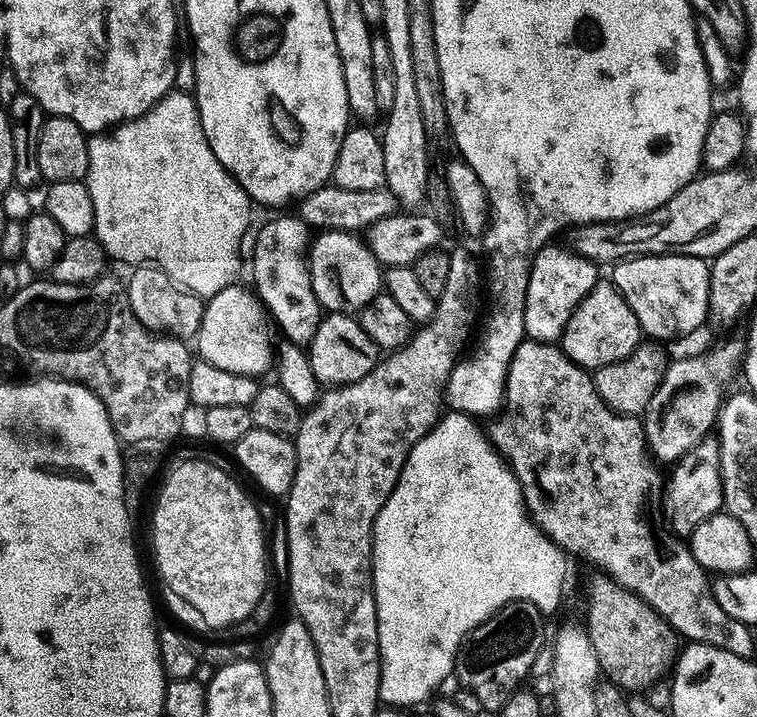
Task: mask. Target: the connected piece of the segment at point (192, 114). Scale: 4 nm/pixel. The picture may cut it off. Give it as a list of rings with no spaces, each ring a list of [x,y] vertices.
[[[173,90],[165,94],[157,104],[146,114],[142,114],[137,120],[128,120],[124,124],[117,124],[111,130],[105,130],[99,134],[88,136],[88,153],[90,154],[90,166],[86,183],[90,190],[90,198],[94,200],[94,229],[95,239],[100,241],[105,253],[116,260],[121,260],[128,266],[144,266],[149,260],[149,265],[155,266],[159,271],[168,275],[174,283],[181,288],[192,292],[201,298],[212,297],[224,287],[230,287],[236,280],[236,271],[240,268],[240,243],[244,240],[244,235],[248,232],[248,223],[252,220],[253,201],[248,199],[248,195],[242,190],[240,183],[233,178],[214,158],[214,150],[210,150],[210,142],[206,142],[206,134],[202,130],[202,122],[198,114],[198,106],[195,99],[189,93]]]

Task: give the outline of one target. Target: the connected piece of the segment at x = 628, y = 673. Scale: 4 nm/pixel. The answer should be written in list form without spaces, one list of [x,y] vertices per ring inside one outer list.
[[[600,578],[592,588],[592,597],[588,600],[588,624],[586,631],[590,642],[594,646],[594,654],[598,654],[601,673],[611,683],[636,694],[641,690],[648,690],[652,683],[675,665],[678,655],[678,637],[672,629],[646,601],[638,598],[633,592],[627,592],[623,586],[611,578]]]

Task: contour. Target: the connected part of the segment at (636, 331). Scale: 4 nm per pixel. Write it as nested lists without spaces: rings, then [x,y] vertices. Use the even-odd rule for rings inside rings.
[[[597,282],[590,294],[582,298],[574,314],[570,314],[570,322],[566,322],[566,330],[558,344],[578,367],[595,370],[625,360],[631,352],[641,347],[642,333],[638,318],[634,318],[634,310],[630,310],[616,285],[611,282]]]

